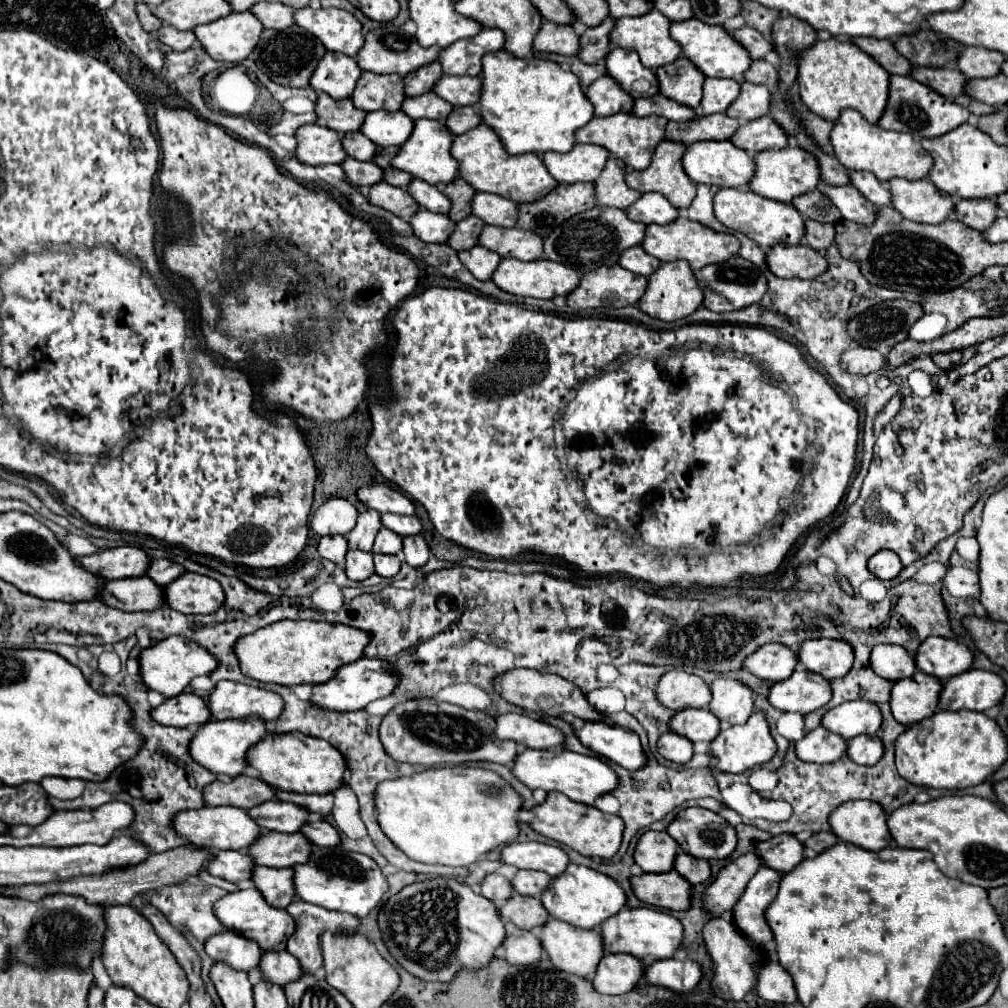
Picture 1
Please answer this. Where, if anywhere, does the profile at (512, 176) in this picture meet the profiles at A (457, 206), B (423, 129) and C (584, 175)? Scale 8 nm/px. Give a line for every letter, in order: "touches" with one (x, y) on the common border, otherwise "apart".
A: touches (467, 182)
B: touches (453, 157)
C: touches (546, 170)

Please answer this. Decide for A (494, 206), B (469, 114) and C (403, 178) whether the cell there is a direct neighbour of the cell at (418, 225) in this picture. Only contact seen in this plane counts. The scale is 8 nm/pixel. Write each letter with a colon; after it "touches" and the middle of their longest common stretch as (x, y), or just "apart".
A: apart
B: apart
C: apart

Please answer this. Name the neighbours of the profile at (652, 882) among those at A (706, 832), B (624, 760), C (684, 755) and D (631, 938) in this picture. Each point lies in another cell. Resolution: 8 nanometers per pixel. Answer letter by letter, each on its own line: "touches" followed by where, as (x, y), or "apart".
A: apart
B: apart
C: apart
D: touches (656, 907)

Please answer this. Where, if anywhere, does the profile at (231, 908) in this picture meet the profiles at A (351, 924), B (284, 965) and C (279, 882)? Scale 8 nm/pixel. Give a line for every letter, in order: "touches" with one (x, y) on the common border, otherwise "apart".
A: touches (295, 926)
B: touches (274, 950)
C: touches (266, 900)

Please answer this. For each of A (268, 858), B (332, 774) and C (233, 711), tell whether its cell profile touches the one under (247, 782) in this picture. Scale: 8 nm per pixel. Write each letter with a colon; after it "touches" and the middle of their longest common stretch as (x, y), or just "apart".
A: apart
B: touches (267, 783)
C: apart

